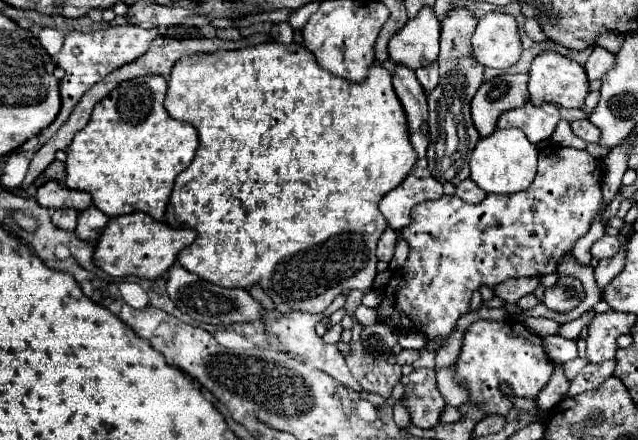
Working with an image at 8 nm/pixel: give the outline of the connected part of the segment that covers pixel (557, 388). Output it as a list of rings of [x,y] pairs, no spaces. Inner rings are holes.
[[[554,362],[554,366],[556,366],[556,370],[554,370],[554,376],[550,378],[550,382],[546,384],[546,388],[538,394],[538,398],[536,398],[536,402],[538,402],[538,408],[540,410],[550,410],[550,408],[554,408],[560,400],[564,400],[566,398],[566,390],[568,390],[568,380],[564,378],[564,374],[562,374],[562,368],[560,368],[560,362]]]

